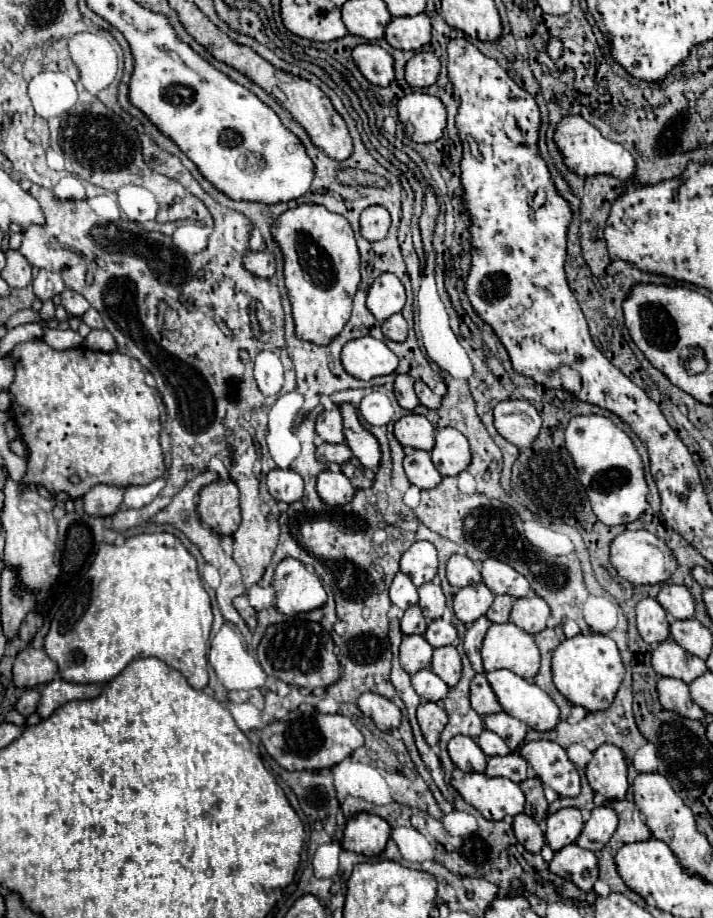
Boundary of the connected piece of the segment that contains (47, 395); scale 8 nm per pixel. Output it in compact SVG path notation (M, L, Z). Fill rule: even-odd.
M43 339L19 343L7 355L17 359L15 379L9 387L9 393L13 395L11 413L29 451L25 473L27 483L19 483L21 491L27 491L29 485L41 485L49 493L67 493L71 499L77 499L99 483L117 487L147 485L165 475L163 451L159 445L159 393L145 383L145 369L135 357L119 351L91 351L85 347L57 351ZM71 475L79 475L81 483L73 485L69 481Z

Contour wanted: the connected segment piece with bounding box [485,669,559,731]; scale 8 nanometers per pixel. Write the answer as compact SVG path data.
M499 669L485 673L501 707L511 717L535 731L551 731L559 723L559 707L533 681L517 677L513 671Z

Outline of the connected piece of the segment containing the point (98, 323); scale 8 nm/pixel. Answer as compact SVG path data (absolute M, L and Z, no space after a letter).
M89 309L81 319L83 319L91 329L103 329L103 327L105 327L105 325L103 325L101 315L99 315L95 309Z

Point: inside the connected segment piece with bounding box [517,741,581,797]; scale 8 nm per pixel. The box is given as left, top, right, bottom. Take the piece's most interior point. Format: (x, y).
(549, 761)

